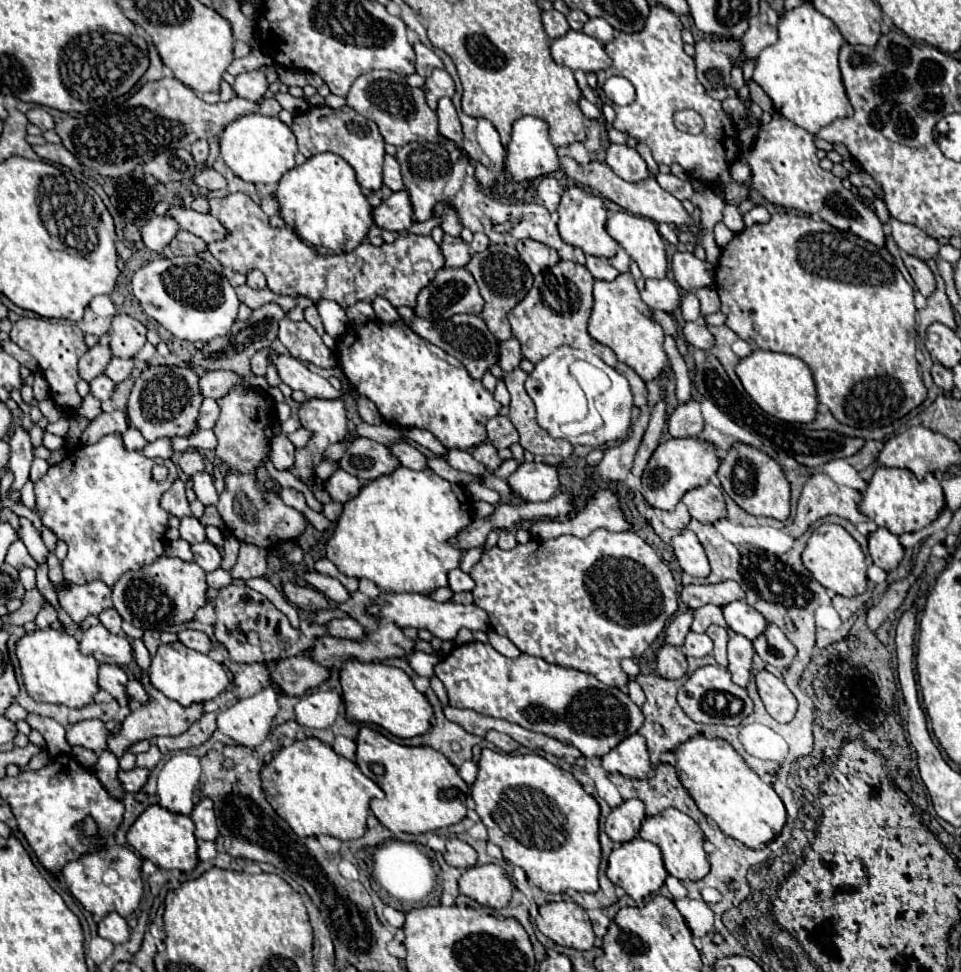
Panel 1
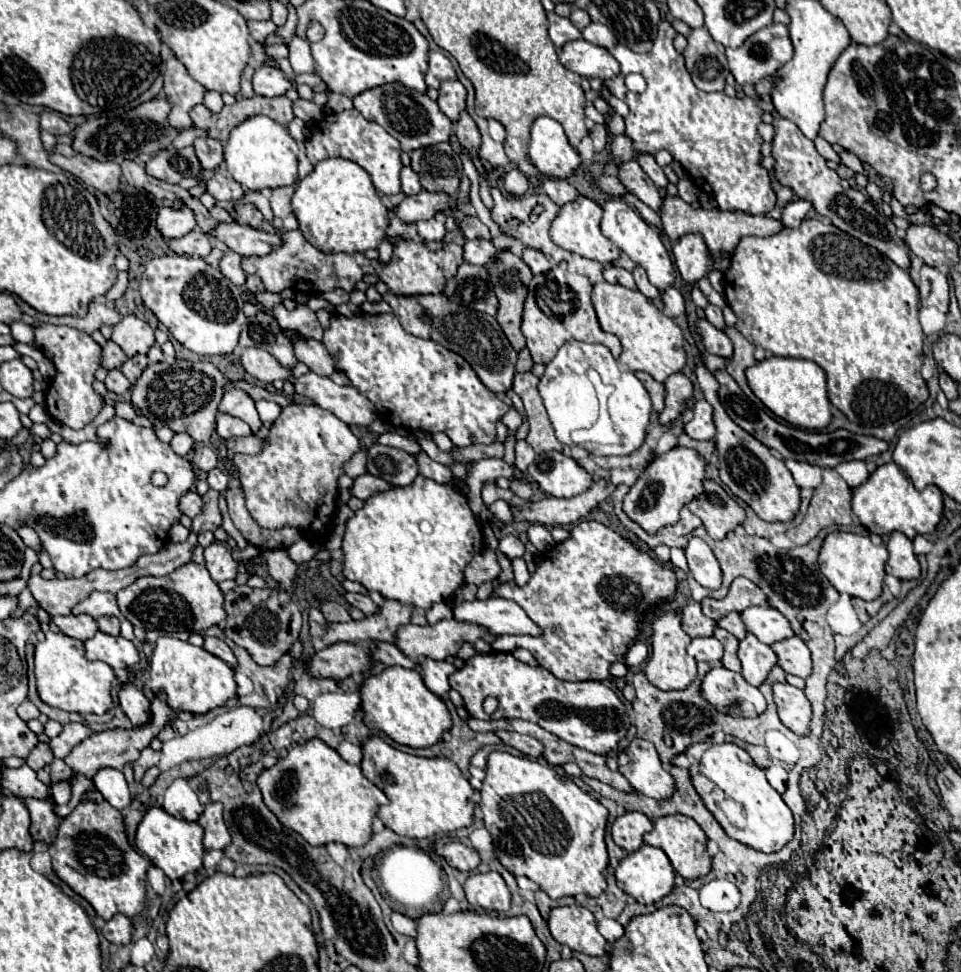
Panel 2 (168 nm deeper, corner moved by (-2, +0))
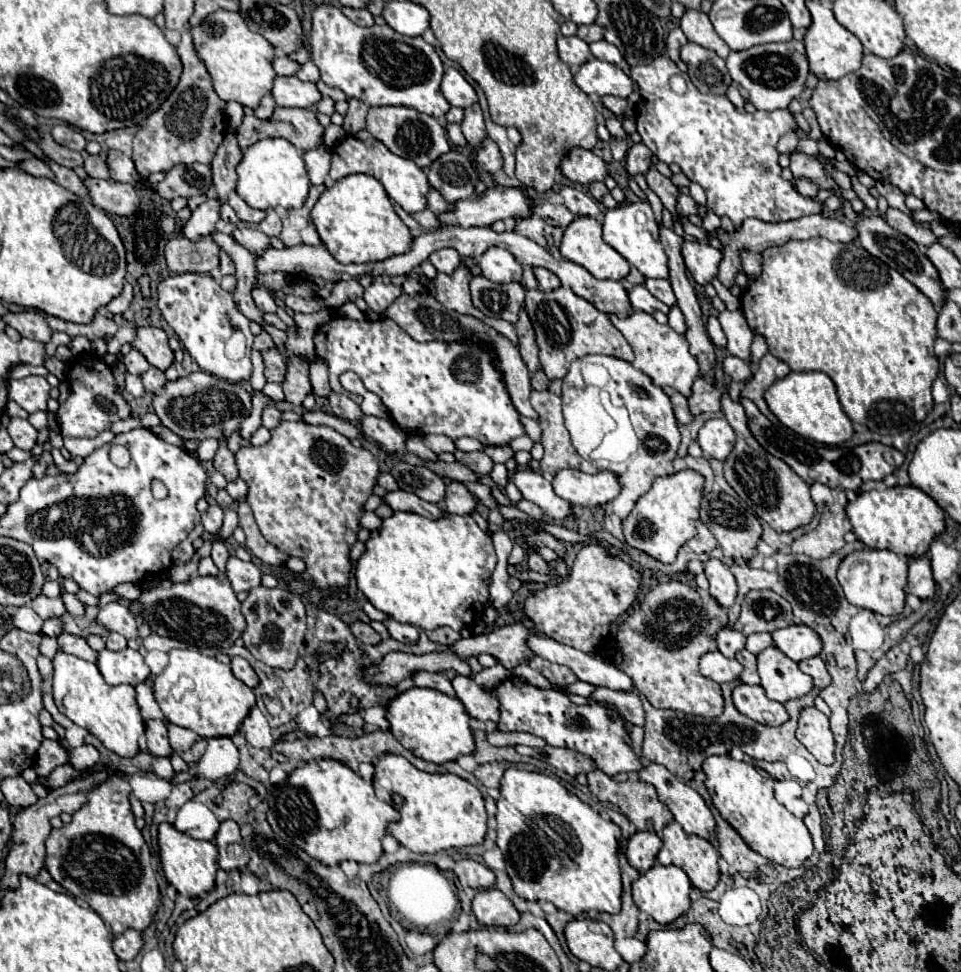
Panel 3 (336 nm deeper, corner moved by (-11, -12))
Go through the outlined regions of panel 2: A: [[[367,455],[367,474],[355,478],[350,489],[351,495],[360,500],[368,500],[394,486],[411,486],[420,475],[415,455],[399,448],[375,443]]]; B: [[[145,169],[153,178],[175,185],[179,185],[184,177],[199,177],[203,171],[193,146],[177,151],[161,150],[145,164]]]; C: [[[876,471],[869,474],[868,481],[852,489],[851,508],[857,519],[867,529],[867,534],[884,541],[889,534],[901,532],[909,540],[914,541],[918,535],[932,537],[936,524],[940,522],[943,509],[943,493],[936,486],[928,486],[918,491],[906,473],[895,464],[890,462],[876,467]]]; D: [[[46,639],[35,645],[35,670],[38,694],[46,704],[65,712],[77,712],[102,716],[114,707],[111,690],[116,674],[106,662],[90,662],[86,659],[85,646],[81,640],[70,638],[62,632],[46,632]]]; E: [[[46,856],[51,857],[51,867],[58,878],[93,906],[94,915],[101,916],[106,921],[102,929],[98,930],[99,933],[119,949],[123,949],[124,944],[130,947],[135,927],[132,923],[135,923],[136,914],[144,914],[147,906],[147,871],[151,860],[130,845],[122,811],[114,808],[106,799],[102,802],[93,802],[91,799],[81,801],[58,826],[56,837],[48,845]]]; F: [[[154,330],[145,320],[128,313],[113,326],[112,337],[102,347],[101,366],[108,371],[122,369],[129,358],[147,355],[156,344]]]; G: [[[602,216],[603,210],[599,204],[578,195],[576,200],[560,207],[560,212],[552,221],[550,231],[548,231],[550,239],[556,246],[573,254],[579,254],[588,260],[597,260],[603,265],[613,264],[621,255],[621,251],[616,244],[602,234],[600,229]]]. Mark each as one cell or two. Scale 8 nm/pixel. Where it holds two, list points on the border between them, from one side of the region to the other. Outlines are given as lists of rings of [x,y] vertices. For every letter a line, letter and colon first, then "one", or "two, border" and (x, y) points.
A: two, border (367, 473), (377, 475), (393, 486)
B: one
C: one
D: one
E: two, border (133, 920), (118, 912), (106, 921)
F: two, border (110, 339), (120, 348), (129, 357)
G: one

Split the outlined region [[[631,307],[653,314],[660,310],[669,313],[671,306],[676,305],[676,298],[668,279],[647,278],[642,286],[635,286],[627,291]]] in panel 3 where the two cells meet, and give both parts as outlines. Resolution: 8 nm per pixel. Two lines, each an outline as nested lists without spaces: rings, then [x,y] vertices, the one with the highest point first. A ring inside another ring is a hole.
[[[647,278],[644,285],[651,295],[655,296],[657,300],[663,302],[666,306],[676,305],[676,298],[668,279]]]
[[[645,285],[635,286],[633,290],[627,291],[627,297],[631,303],[631,307],[637,310],[643,310],[647,314],[653,314],[660,310],[663,314],[669,313],[670,306],[666,306],[663,302],[657,300],[655,296],[651,295]]]

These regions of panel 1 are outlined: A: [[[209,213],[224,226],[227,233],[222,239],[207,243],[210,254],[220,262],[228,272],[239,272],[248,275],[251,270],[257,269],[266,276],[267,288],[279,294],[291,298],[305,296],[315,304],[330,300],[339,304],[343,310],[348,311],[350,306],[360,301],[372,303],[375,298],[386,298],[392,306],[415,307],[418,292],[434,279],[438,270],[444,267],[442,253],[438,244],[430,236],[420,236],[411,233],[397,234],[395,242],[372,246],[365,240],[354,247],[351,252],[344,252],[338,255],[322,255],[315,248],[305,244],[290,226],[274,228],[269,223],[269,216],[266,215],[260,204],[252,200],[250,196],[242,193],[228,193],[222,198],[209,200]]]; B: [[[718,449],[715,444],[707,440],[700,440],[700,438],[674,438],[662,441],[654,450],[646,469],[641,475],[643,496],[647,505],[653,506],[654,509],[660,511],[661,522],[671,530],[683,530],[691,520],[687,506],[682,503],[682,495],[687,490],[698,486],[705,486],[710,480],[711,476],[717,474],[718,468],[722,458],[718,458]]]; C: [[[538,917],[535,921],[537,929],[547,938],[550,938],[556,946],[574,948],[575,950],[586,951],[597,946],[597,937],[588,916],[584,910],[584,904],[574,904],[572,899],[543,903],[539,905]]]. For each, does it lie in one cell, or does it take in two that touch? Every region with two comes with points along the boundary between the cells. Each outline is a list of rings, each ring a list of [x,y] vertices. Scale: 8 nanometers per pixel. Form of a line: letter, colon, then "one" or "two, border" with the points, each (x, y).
A: one
B: two, border (680, 501), (674, 506), (673, 510), (662, 510), (660, 512)
C: one

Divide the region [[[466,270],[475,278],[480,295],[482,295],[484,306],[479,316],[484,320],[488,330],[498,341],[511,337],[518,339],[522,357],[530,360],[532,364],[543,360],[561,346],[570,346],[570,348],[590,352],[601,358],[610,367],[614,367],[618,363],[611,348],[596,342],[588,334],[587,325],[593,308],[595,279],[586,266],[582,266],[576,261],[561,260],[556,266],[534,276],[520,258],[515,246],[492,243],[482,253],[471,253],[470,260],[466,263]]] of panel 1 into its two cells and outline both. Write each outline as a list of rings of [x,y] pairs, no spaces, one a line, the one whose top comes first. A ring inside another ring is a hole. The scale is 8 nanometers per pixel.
[[[492,243],[482,253],[472,252],[470,260],[466,263],[466,270],[475,278],[480,295],[482,295],[484,306],[479,316],[484,320],[488,330],[498,341],[513,337],[507,318],[508,312],[528,294],[534,277],[520,258],[515,246]]]
[[[565,260],[533,277],[533,285],[528,294],[507,315],[512,335],[520,343],[523,358],[536,364],[561,346],[570,346],[598,356],[610,367],[618,363],[611,348],[596,342],[588,334],[594,282],[586,266]]]

